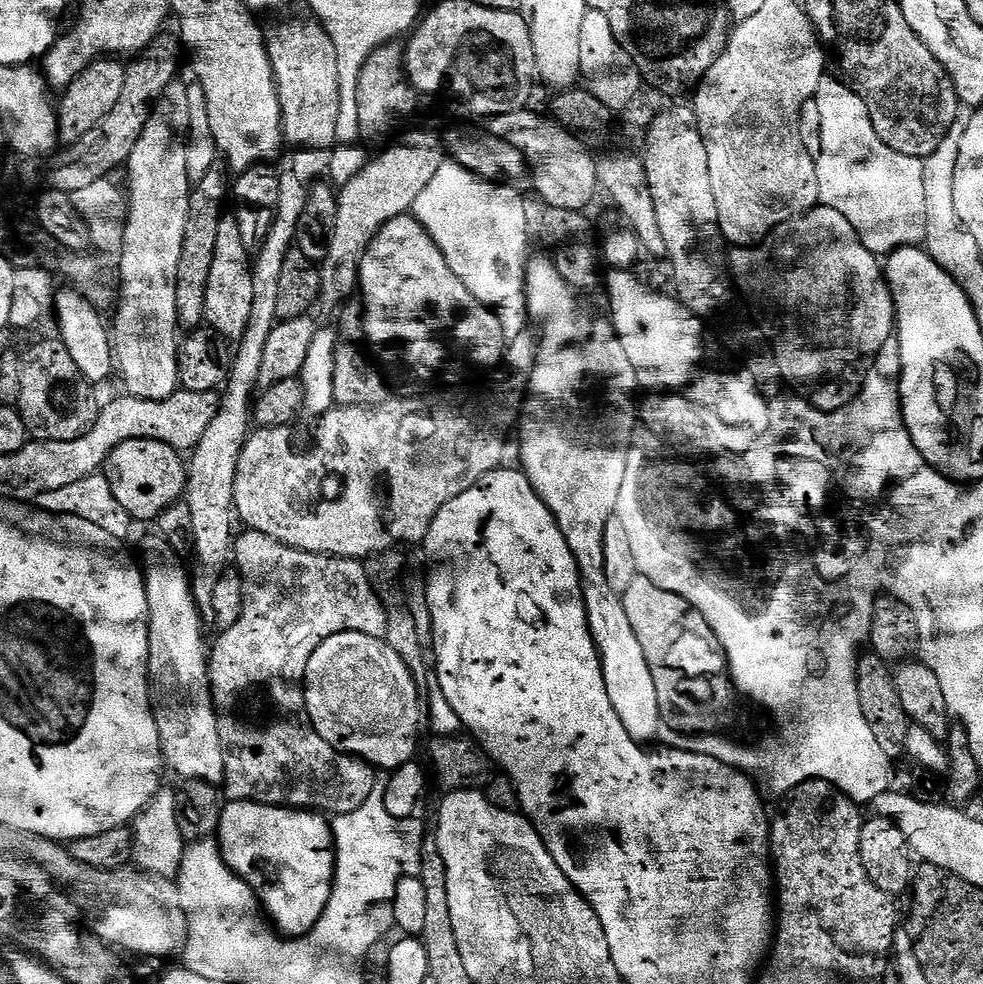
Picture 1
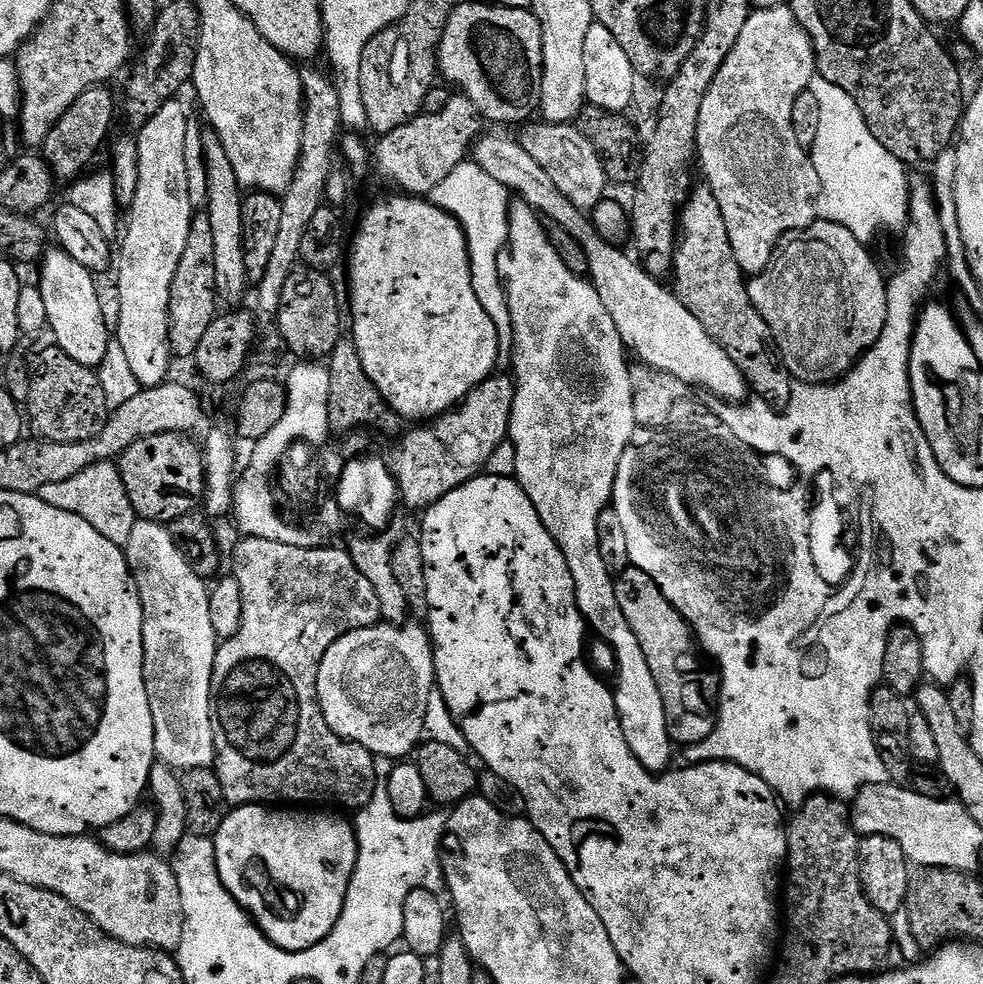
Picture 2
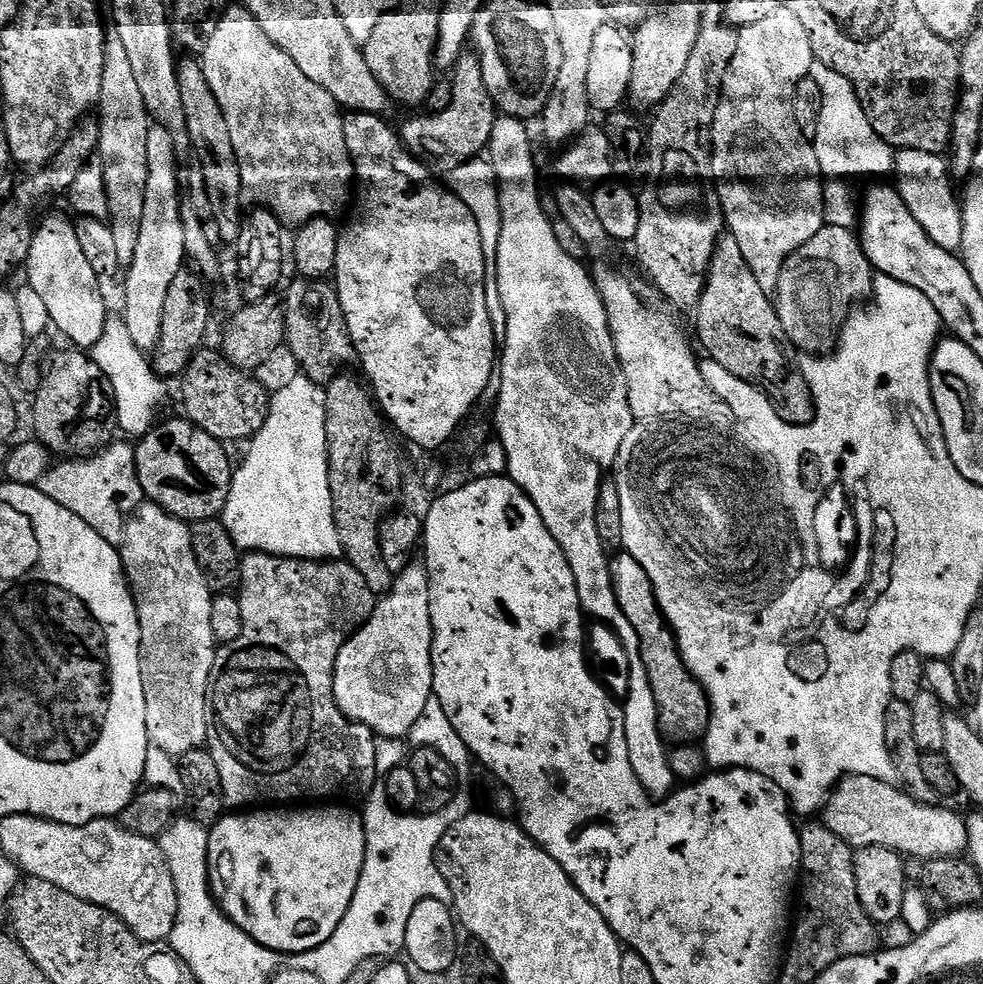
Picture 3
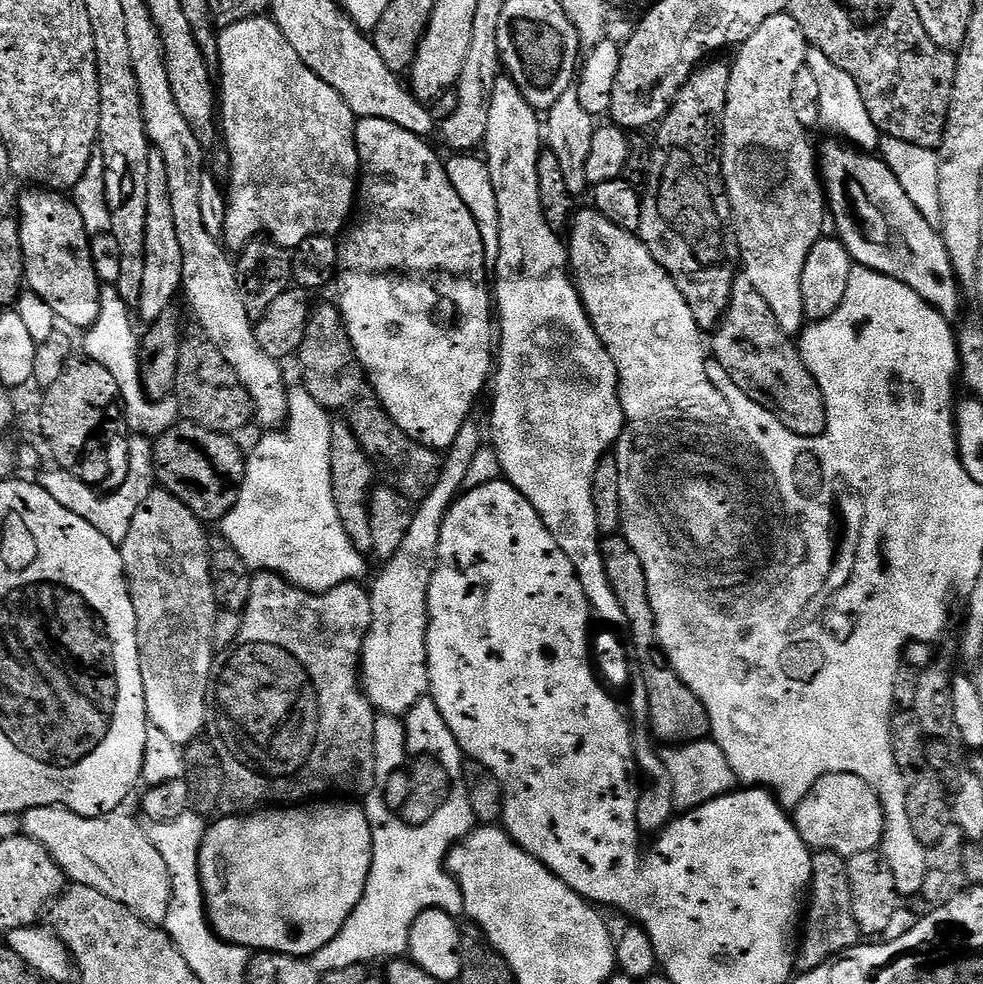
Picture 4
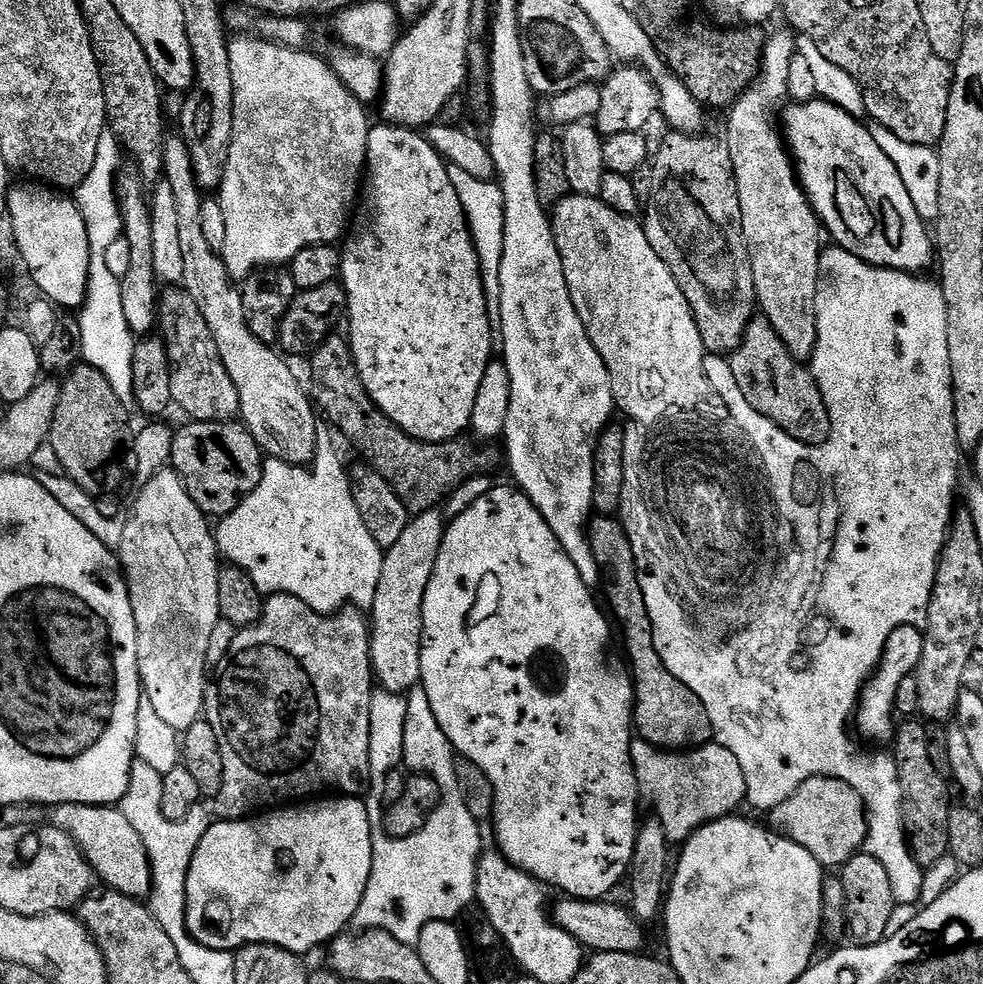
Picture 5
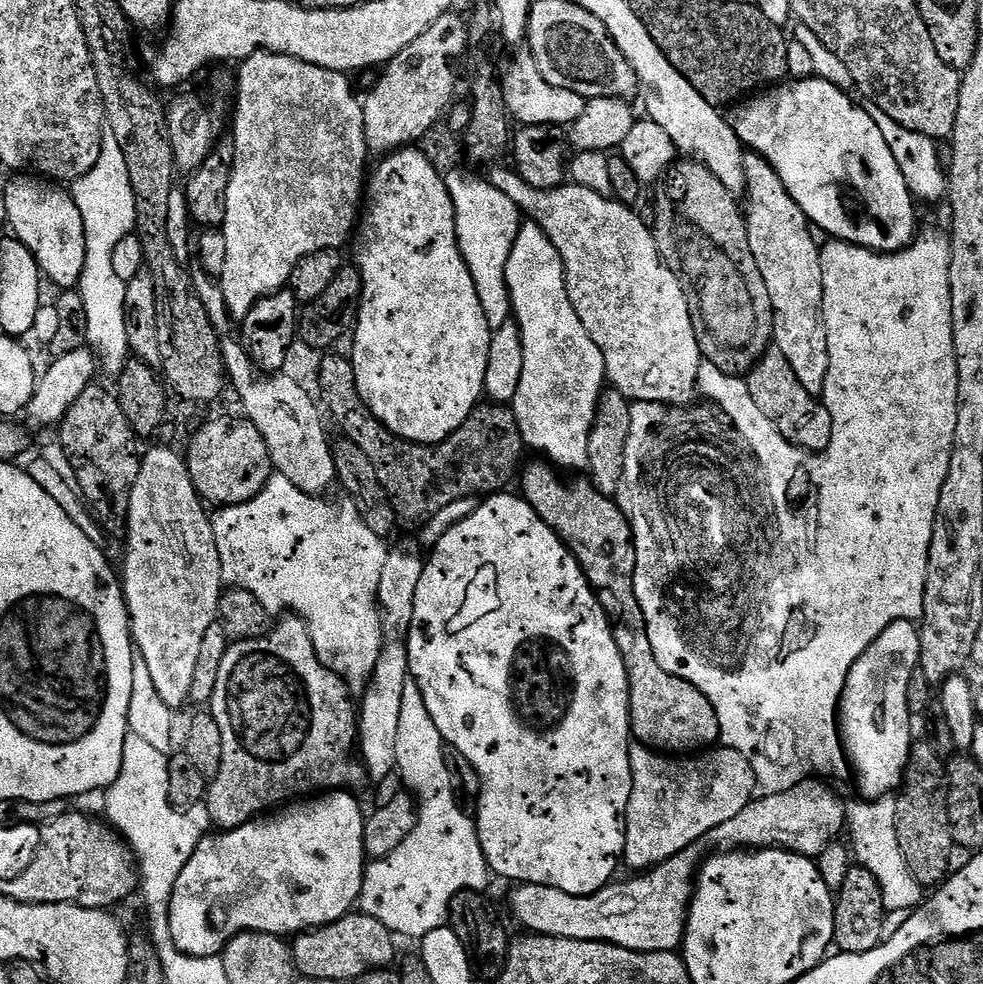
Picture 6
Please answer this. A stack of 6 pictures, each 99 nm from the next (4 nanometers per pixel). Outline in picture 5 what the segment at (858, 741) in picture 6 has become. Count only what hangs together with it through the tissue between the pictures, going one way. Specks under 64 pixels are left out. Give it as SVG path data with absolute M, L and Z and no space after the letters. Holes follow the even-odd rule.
M898 626L898 630L894 630L894 634L886 638L880 665L876 667L876 671L864 685L860 694L858 711L854 716L855 727L856 724L860 727L860 732L866 739L874 742L887 741L886 743L893 739L896 729L895 695L898 694L898 686L901 685L902 679L915 673L918 662L922 658L923 645L924 633L914 626Z

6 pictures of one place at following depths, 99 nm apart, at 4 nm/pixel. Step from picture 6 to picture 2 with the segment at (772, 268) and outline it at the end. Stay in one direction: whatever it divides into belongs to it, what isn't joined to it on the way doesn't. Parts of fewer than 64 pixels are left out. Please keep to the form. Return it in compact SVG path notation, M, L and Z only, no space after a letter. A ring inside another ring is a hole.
M791 7L756 8L746 26L742 26L734 50L730 50L726 62L722 62L706 98L702 98L696 127L698 164L704 167L703 179L714 198L718 198L722 218L726 218L726 232L734 246L734 256L746 274L767 270L780 241L790 232L809 228L818 219L818 170L814 170L809 149L804 148L794 134L794 101L798 94L809 91L815 75L816 51Z

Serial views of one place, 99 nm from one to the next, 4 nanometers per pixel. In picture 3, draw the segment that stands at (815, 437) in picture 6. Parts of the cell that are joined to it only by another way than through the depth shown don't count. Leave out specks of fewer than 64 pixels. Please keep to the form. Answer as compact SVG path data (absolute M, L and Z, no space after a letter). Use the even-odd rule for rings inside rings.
M730 234L721 236L716 244L716 253L708 267L708 278L704 282L700 304L694 309L696 316L696 336L705 348L707 359L718 362L718 366L726 366L734 378L742 378L744 384L753 384L768 395L768 401L774 406L778 418L787 424L811 424L814 415L812 387L806 382L798 363L797 349L786 338L786 330L782 330L782 322L776 313L773 297L762 286L758 286L758 278L754 278L750 266L746 266L746 258L742 258L742 249Z

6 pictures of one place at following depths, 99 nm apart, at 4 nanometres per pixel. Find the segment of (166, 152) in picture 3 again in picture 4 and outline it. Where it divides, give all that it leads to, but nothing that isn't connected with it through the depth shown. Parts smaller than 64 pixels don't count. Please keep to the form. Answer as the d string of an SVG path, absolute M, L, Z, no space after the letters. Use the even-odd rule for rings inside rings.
M155 150L150 154L148 173L146 174L146 254L144 255L146 270L142 277L142 294L138 311L144 322L151 322L158 318L158 314L173 307L172 299L181 291L182 278L182 246L178 246L178 233L174 230L174 214L170 207L170 182L166 182L166 165L162 162L162 154Z

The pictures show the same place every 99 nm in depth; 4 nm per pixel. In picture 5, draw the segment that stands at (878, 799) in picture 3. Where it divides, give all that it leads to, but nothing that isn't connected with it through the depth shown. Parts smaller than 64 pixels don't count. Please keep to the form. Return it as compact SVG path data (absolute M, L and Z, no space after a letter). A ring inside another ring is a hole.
M815 776L802 782L782 806L772 809L770 819L773 832L779 832L798 846L810 850L810 854L814 854L820 865L828 870L843 866L865 847L868 838L868 812L858 790L829 776Z

